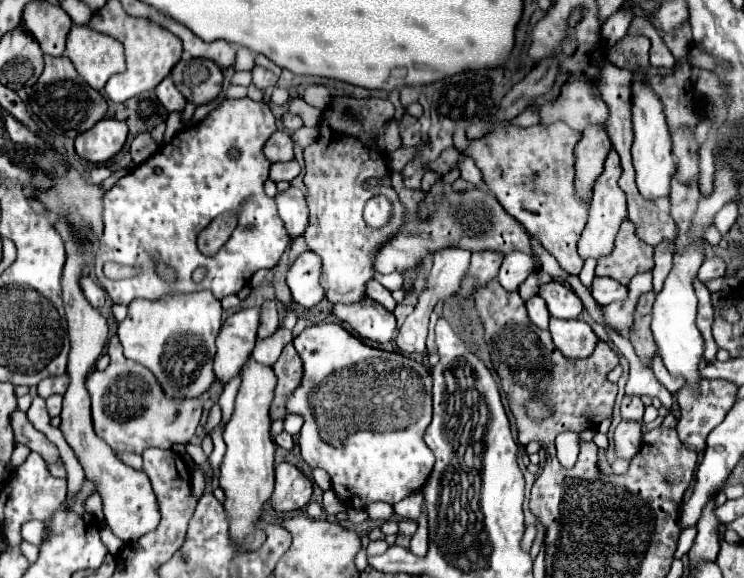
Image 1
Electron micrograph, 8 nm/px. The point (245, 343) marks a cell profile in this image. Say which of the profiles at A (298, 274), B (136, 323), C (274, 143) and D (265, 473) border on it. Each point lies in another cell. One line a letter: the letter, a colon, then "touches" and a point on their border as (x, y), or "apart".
A: apart
B: touches (215, 351)
C: apart
D: touches (245, 363)

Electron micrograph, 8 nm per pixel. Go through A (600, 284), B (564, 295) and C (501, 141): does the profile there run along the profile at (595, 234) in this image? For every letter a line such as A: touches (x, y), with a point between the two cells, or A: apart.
A: apart
B: apart
C: touches (580, 236)

